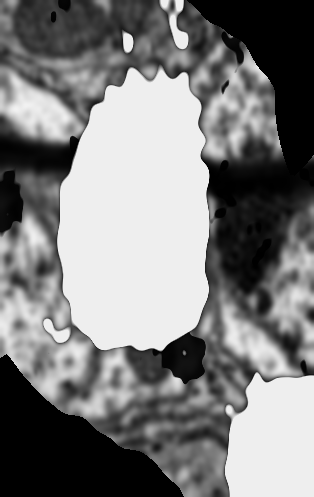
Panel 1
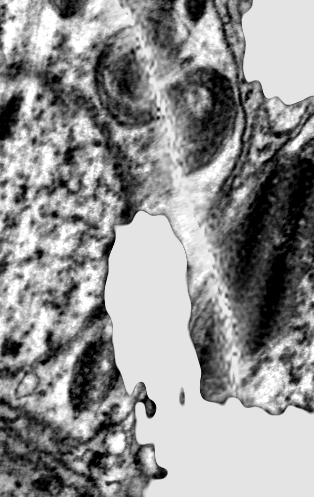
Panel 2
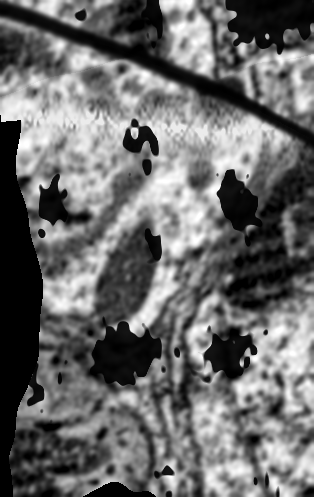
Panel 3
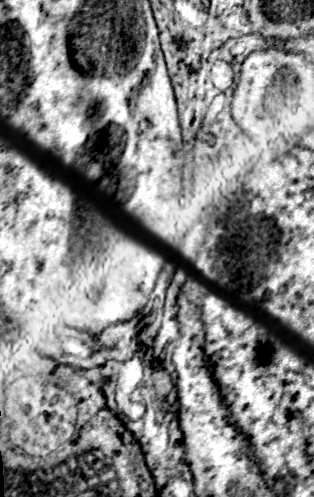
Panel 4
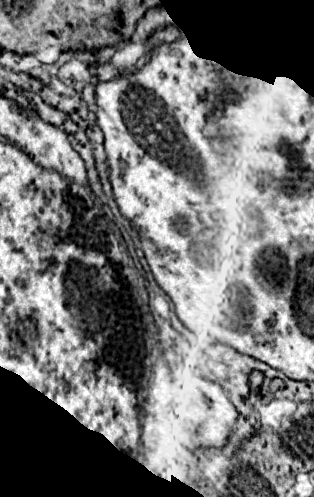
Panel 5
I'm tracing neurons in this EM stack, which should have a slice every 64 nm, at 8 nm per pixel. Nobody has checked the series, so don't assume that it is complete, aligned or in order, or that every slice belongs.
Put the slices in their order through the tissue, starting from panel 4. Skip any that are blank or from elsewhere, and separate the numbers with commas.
4, 5, 3, 1, 2

